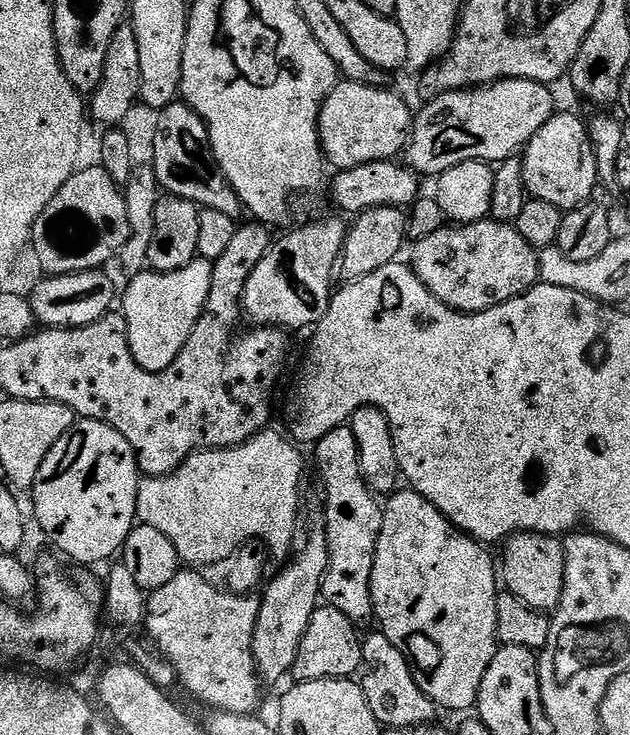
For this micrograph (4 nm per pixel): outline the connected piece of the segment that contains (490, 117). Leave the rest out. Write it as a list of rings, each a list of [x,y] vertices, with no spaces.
[[[495,80],[492,84],[477,86],[471,90],[447,92],[431,97],[427,101],[428,105],[421,112],[415,113],[412,134],[406,149],[407,163],[421,177],[435,178],[450,170],[450,166],[458,166],[458,162],[503,162],[513,159],[517,153],[528,147],[534,134],[538,134],[538,130],[542,130],[542,126],[546,126],[546,122],[550,122],[557,111],[558,105],[552,97],[552,91],[549,85],[539,84],[536,80]]]

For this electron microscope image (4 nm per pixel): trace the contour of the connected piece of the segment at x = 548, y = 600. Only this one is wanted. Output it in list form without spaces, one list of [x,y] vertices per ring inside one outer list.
[[[518,532],[508,537],[502,560],[502,584],[510,594],[514,594],[526,606],[545,614],[555,613],[562,598],[566,578],[566,558],[564,545],[555,536],[537,532]]]

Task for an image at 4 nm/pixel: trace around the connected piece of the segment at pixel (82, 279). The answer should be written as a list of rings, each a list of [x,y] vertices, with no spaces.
[[[107,271],[75,272],[65,276],[45,275],[44,280],[36,284],[36,289],[30,292],[32,309],[37,321],[49,328],[81,328],[87,324],[98,322],[103,316],[113,311],[112,303],[117,303],[118,288],[107,276]]]

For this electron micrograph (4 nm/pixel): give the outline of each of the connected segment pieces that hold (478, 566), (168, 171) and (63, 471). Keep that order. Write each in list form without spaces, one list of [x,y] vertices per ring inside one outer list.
[[[397,490],[387,497],[383,509],[382,534],[378,534],[378,546],[374,554],[374,570],[370,578],[372,611],[375,623],[380,623],[377,624],[379,631],[383,632],[386,638],[390,638],[390,642],[394,642],[394,646],[398,646],[398,650],[407,658],[408,664],[412,668],[414,682],[418,682],[422,694],[426,694],[431,698],[432,703],[436,705],[437,709],[444,710],[444,708],[449,708],[452,712],[464,712],[467,708],[469,710],[475,709],[478,690],[482,686],[482,678],[486,678],[486,666],[490,666],[490,662],[494,658],[498,647],[496,639],[496,627],[498,626],[498,610],[496,609],[496,598],[498,595],[497,561],[496,564],[492,561],[492,556],[488,553],[491,551],[485,545],[475,540],[474,537],[468,536],[461,528],[449,522],[429,500],[422,498],[422,494],[411,490]]]
[[[182,100],[172,103],[159,114],[151,165],[160,188],[169,195],[194,201],[201,208],[221,211],[235,220],[243,217],[244,207],[237,192],[230,186],[213,158],[209,131],[206,130],[205,123],[197,112]]]
[[[77,419],[62,438],[58,438],[58,446],[46,454],[46,462],[42,462],[42,470],[38,470],[38,478],[30,490],[32,504],[36,507],[36,520],[48,540],[64,556],[69,556],[76,564],[100,564],[103,560],[111,561],[112,555],[119,553],[124,547],[126,538],[132,533],[138,521],[138,490],[142,473],[136,460],[136,451],[108,424],[97,420]]]

